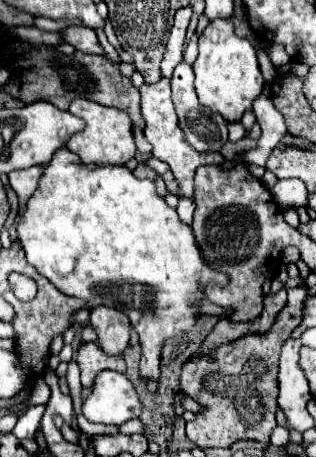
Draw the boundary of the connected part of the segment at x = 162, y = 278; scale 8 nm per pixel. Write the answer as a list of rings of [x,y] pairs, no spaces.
[[[68,148],[56,150],[52,160],[44,166],[38,180],[38,188],[26,200],[26,210],[16,224],[16,234],[24,246],[26,260],[42,276],[46,276],[62,294],[80,298],[88,304],[88,310],[98,306],[112,306],[128,314],[134,324],[140,344],[140,378],[160,378],[160,352],[168,338],[180,338],[196,324],[196,304],[204,298],[202,286],[216,282],[224,286],[228,278],[224,274],[208,270],[200,252],[196,250],[192,228],[182,224],[178,212],[158,198],[150,180],[136,178],[126,166],[94,166],[84,164]]]

